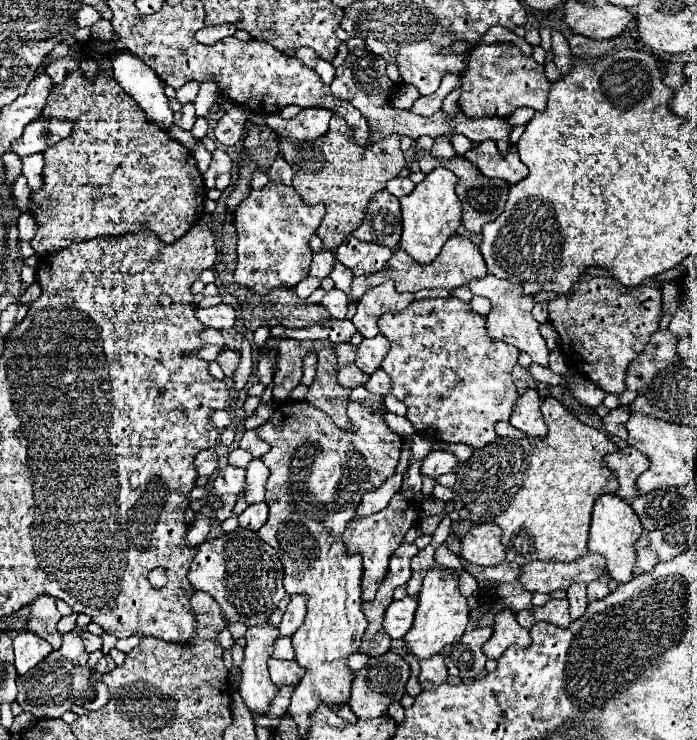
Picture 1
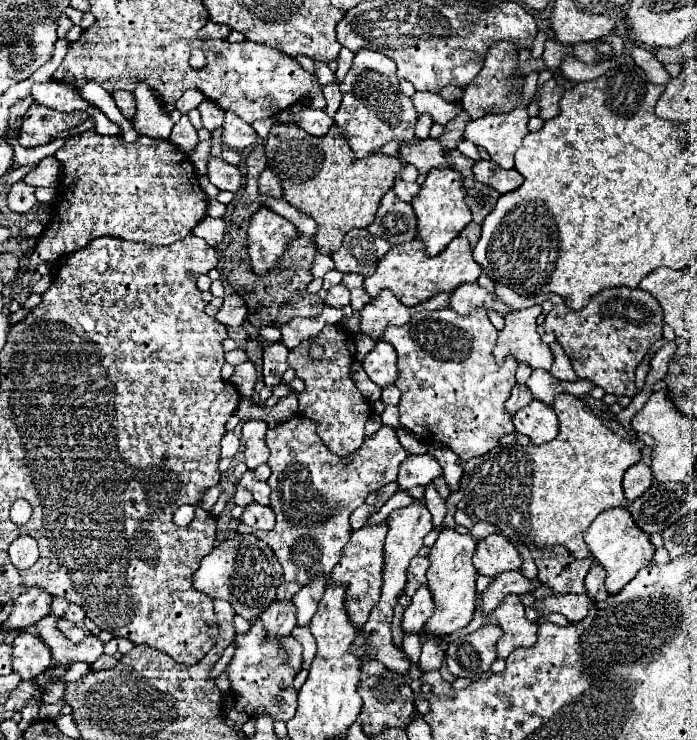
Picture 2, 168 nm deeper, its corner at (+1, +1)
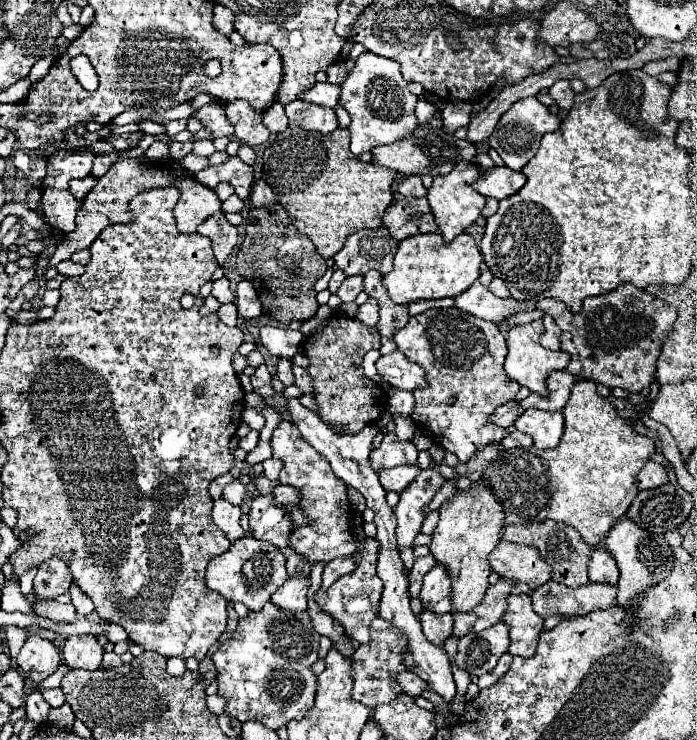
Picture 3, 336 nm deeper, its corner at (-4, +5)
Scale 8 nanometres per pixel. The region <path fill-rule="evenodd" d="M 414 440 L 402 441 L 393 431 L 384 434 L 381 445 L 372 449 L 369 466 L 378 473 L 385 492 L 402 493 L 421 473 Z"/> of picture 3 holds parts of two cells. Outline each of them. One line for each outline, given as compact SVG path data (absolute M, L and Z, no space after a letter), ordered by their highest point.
M393 431L384 434L381 445L372 449L369 466L379 473L401 465L418 463L418 449L414 440L402 441Z
M417 463L407 464L381 470L378 477L385 492L396 491L401 494L407 486L413 483L417 475L420 475L421 470Z

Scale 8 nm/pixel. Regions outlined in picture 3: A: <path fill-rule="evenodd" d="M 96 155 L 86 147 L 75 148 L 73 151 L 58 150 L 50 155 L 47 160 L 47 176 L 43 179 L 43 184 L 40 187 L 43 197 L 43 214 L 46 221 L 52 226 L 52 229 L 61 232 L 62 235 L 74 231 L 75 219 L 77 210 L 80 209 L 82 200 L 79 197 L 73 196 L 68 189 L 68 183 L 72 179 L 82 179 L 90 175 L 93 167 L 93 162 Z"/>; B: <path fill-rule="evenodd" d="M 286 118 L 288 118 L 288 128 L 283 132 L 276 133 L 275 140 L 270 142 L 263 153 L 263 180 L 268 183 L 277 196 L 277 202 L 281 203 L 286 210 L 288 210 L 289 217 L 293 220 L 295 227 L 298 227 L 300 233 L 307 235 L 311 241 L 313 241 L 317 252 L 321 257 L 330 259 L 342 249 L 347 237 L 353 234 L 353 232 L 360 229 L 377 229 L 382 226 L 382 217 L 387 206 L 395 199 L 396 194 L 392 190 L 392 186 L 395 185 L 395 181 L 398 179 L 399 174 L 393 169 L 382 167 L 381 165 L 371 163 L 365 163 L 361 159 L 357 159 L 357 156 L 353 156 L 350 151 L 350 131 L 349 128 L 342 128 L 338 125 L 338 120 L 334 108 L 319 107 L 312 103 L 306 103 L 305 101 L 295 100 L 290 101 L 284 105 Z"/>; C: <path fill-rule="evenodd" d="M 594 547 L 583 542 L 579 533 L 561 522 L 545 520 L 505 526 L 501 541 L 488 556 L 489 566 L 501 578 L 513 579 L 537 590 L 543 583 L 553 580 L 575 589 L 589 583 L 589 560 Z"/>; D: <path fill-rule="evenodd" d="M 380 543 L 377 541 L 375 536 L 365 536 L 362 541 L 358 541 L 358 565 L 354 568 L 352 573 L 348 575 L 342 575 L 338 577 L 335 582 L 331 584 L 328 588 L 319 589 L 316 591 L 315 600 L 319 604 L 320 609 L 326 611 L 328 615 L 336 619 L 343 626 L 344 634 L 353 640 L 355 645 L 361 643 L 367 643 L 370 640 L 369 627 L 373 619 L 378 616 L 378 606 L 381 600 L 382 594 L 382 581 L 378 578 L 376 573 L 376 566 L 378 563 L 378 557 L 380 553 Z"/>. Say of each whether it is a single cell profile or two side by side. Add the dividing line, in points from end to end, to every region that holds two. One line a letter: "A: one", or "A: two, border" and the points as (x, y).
A: one
B: two, border (338, 126), (335, 130), (325, 133), (297, 127), (288, 128)
C: two, border (502, 538), (532, 546), (548, 565), (551, 579)
D: one

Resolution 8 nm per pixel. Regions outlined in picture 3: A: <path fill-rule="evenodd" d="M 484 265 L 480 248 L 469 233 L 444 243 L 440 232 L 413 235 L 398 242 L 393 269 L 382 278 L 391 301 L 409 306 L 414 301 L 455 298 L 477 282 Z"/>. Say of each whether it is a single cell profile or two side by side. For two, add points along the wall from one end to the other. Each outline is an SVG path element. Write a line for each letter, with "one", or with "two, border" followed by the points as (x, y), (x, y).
A: one

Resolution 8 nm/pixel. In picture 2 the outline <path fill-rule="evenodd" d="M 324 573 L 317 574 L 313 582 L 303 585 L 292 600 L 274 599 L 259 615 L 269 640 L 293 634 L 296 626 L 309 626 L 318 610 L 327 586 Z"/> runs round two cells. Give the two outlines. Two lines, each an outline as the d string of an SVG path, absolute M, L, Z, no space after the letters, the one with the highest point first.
M319 573L313 582L303 585L300 591L294 595L292 601L293 606L297 608L297 626L309 626L313 615L318 610L319 603L321 603L327 580L324 573Z
M274 599L259 615L269 640L293 634L297 626L296 613L292 600Z

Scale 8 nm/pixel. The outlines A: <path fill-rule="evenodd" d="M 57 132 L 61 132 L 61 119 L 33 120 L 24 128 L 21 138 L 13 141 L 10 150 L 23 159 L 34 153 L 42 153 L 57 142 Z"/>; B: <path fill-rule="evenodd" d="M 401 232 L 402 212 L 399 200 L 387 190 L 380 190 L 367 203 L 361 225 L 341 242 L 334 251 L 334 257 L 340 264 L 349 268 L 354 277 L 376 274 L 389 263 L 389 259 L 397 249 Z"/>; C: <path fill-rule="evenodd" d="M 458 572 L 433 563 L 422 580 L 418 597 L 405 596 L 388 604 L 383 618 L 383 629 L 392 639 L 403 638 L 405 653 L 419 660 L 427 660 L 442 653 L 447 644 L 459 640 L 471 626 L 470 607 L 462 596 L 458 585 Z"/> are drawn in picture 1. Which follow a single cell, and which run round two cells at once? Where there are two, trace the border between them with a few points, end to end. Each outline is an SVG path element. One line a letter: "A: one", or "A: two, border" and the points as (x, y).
A: one
B: two, border (351, 235), (355, 235), (363, 241), (379, 243), (393, 251)
C: two, border (418, 597), (412, 623), (403, 637)

